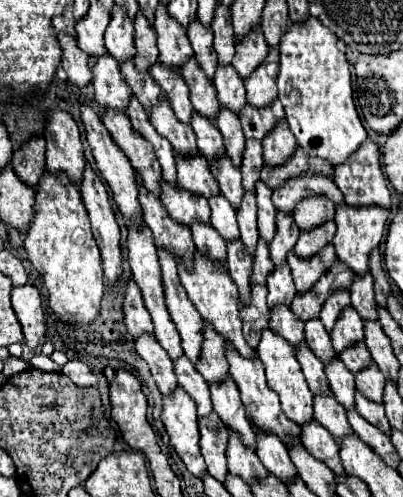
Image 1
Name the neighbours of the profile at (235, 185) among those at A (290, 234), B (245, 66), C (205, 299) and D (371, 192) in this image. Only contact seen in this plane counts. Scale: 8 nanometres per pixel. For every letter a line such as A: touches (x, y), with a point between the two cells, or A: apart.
A: apart
B: apart
C: apart
D: apart

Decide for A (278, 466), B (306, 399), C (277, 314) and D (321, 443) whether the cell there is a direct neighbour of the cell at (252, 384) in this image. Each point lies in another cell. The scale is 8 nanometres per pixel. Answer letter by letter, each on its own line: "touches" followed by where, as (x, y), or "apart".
A: touches (272, 434)
B: touches (277, 395)
C: apart
D: touches (301, 435)

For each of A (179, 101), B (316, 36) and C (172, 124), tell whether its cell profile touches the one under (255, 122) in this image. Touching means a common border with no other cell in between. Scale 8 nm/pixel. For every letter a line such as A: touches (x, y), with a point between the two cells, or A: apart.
A: apart
B: touches (283, 108)
C: apart

